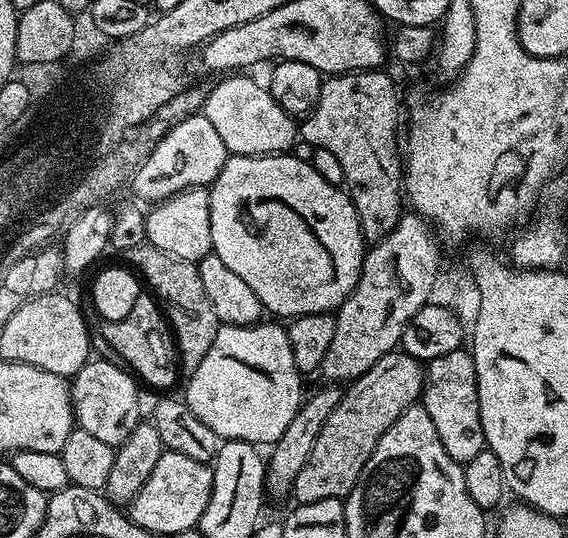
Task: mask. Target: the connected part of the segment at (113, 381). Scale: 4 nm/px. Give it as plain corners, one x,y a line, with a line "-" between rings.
94,358
86,363
72,377
70,400
74,404
77,427
88,430
88,434
100,438
100,442
117,446
125,442
132,430
136,430
143,416
142,404
138,401
139,381
121,363
110,360

